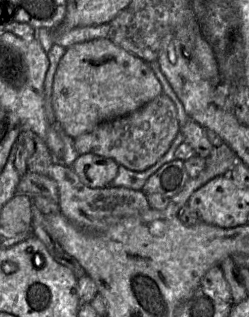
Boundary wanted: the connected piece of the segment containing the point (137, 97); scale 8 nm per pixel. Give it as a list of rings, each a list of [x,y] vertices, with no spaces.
[[[107,37],[66,48],[53,78],[52,106],[56,121],[75,138],[104,121],[133,113],[162,93],[149,65]]]

